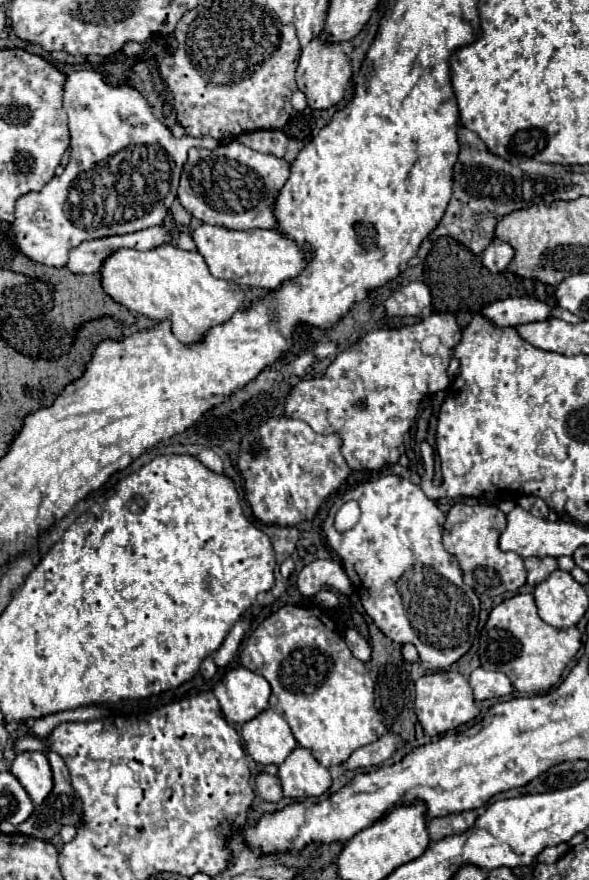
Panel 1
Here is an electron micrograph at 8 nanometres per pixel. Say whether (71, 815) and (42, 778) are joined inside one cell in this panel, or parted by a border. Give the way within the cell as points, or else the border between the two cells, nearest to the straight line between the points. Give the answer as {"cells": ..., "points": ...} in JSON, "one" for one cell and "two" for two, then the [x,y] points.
{"cells":"two","points":[[35,807],[40,806],[44,802],[54,787],[52,767],[50,766],[47,753]]}

